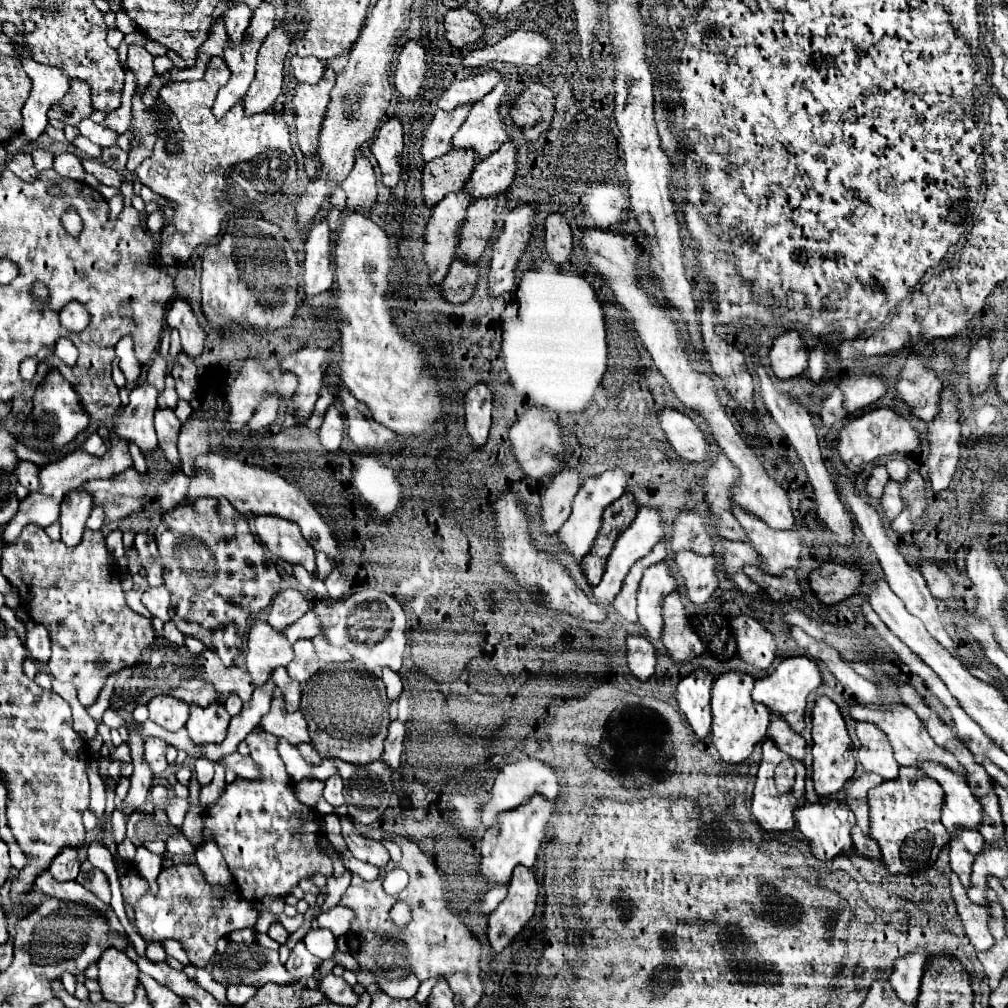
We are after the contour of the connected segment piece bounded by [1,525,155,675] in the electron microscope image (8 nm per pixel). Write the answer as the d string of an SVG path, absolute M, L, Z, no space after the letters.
M31 525L27 531L21 531L19 541L3 545L1 573L11 587L17 589L29 617L49 631L51 643L63 643L63 667L67 667L67 663L91 663L91 667L95 667L95 663L103 663L103 671L111 675L111 671L118 672L133 665L141 651L155 641L151 621L125 605L121 573L115 557L105 547L101 531L85 531L79 547L69 549L61 541L51 541L43 527Z

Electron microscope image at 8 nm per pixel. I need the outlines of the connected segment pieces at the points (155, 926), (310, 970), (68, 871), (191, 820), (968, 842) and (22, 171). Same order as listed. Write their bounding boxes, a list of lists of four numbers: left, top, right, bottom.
[[117,865,259,967],[285,941,321,983],[49,851,81,881],[183,805,203,847],[949,829,985,887],[7,153,37,181]]

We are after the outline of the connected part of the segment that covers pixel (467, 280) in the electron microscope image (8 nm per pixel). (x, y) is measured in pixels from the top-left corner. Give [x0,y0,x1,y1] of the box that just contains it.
[441,259,477,303]

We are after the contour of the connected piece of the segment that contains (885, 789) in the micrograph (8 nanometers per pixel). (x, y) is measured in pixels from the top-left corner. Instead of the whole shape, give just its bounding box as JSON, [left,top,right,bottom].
[869,767,951,873]

